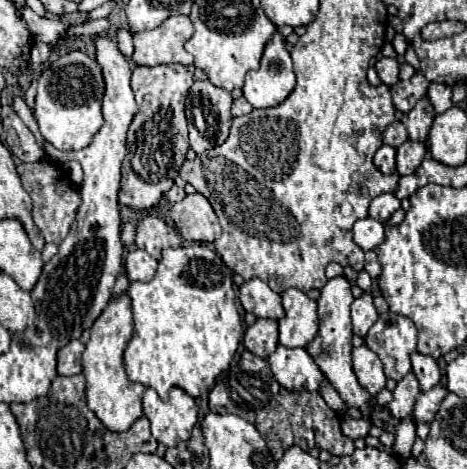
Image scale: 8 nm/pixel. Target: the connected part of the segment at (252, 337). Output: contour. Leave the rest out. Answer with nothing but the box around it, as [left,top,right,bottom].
[243,319,279,359]

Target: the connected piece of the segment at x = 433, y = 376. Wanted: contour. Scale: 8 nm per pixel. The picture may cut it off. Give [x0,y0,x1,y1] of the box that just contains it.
[411,353,441,391]

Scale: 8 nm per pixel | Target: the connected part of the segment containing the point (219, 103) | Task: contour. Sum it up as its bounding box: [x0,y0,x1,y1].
[185,79,233,153]

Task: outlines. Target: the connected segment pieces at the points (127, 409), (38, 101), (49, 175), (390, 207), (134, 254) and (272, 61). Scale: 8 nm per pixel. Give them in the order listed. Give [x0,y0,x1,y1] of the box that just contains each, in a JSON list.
[[83,295,145,433],[35,51,105,151],[17,159,81,243],[369,193,401,223],[125,249,157,281],[243,31,295,109]]

